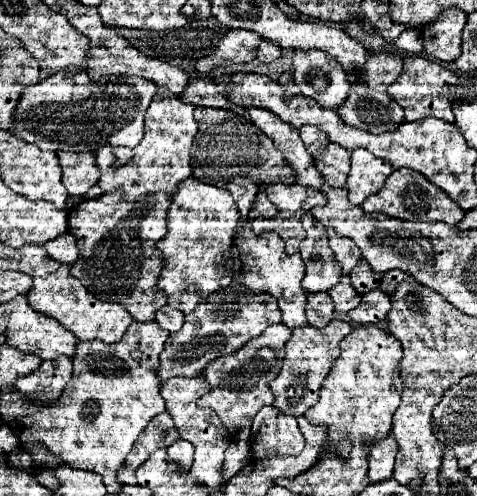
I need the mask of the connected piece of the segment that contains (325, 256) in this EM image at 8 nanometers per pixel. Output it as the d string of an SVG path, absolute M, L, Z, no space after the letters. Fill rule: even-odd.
M311 214L303 216L301 222L307 232L299 248L305 268L307 268L301 284L307 292L327 292L329 288L339 284L341 268L327 244L329 240L327 240L323 224L319 224Z

